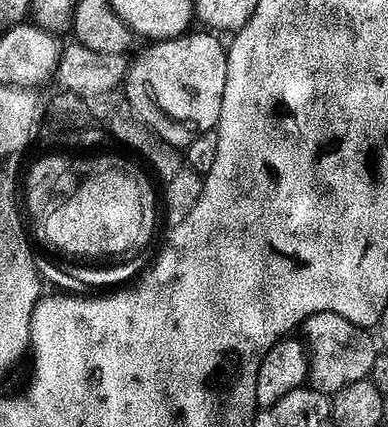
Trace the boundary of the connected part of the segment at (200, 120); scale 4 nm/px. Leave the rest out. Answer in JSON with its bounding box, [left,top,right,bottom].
[124,29,228,149]

